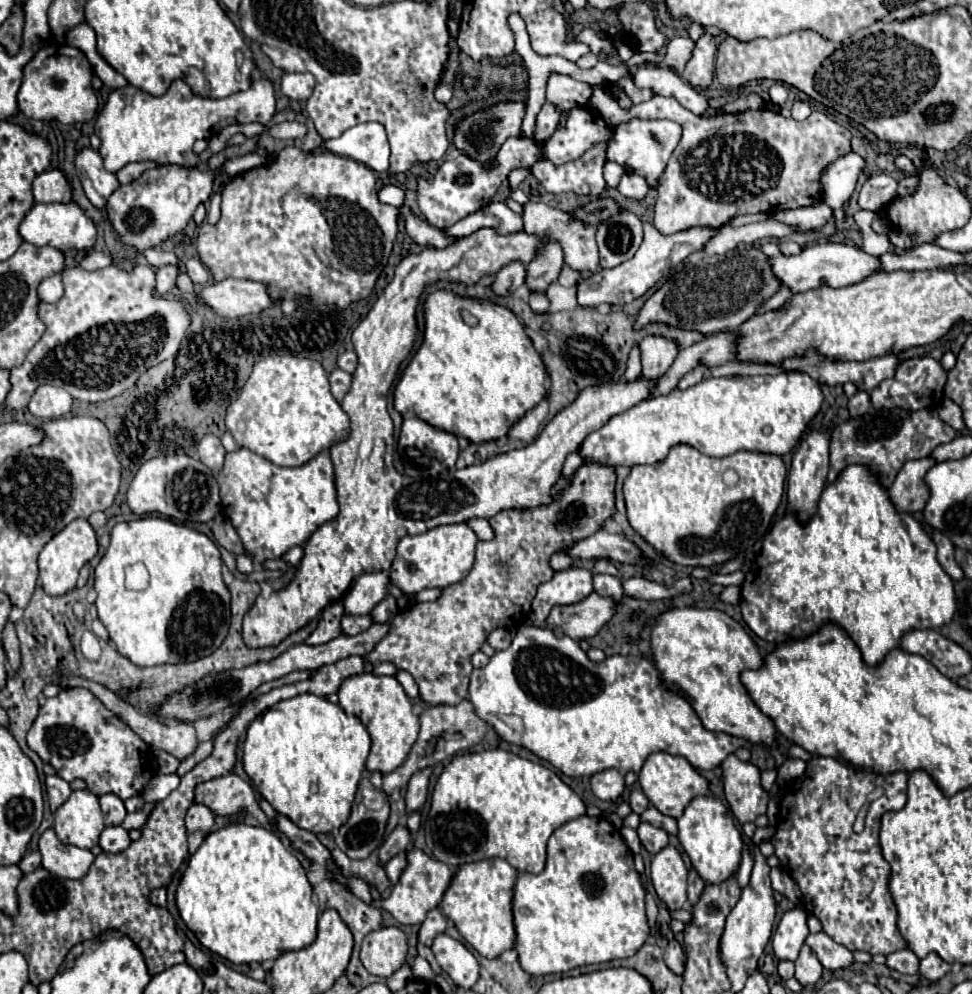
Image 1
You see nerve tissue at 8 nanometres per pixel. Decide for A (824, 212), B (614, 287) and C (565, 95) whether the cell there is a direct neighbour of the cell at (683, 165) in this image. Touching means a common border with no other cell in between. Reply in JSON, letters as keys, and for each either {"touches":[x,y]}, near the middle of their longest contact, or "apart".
{"A":{"touches":[796,208]},"B":{"touches":[681,230]},"C":{"touches":[590,99]}}

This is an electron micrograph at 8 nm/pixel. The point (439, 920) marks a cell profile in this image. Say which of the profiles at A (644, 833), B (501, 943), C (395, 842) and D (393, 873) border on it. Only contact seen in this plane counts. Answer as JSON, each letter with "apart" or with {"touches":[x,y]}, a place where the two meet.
{"A":"apart","B":{"touches":[444,914]},"C":"apart","D":"apart"}

